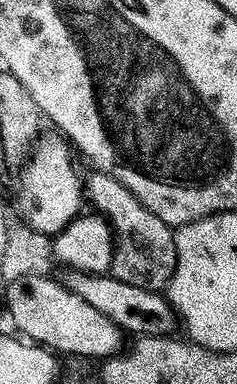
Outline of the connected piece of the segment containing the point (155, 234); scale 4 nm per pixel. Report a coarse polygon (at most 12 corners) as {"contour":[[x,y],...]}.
{"contour":[[87,175],[86,198],[114,234],[112,277],[163,287],[176,267],[173,227],[117,178]]}

